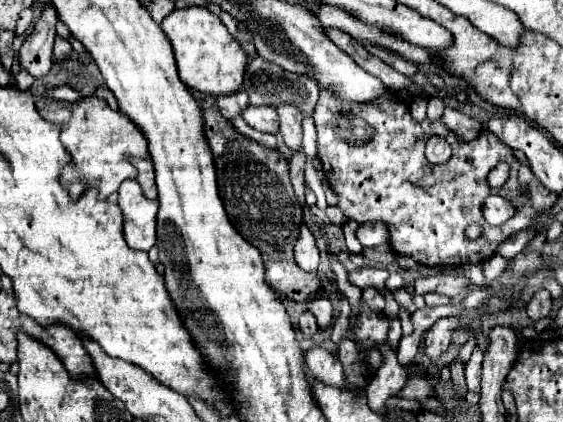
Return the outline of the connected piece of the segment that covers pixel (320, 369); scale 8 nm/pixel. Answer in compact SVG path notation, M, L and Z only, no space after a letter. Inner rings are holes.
M310 348L306 352L306 366L308 366L308 370L306 370L308 376L316 382L322 382L326 386L336 386L340 390L348 386L340 360L334 358L328 350Z

